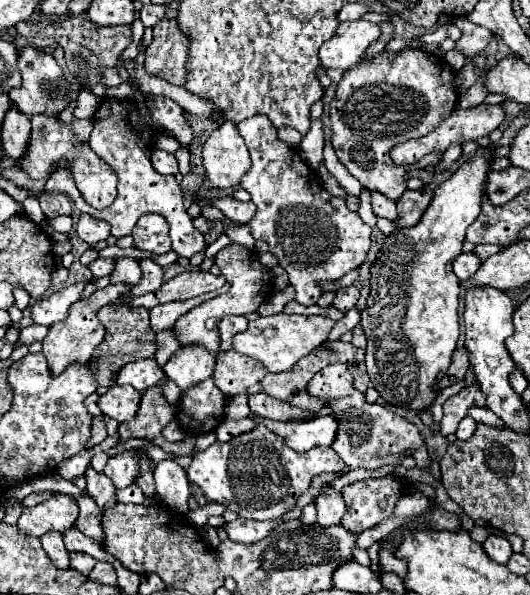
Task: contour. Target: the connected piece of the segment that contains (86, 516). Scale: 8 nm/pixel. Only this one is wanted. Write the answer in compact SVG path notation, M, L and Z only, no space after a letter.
M88 496L80 498L78 500L78 506L80 506L80 514L78 514L78 520L76 520L76 528L94 538L98 544L104 542L104 532L102 532L102 510L96 506L96 502Z

